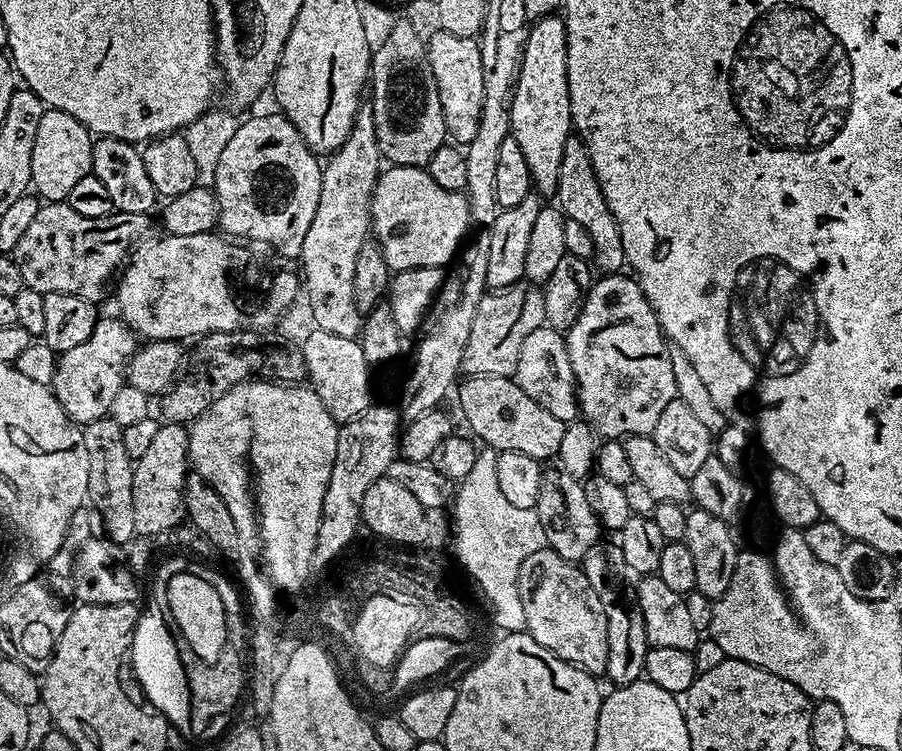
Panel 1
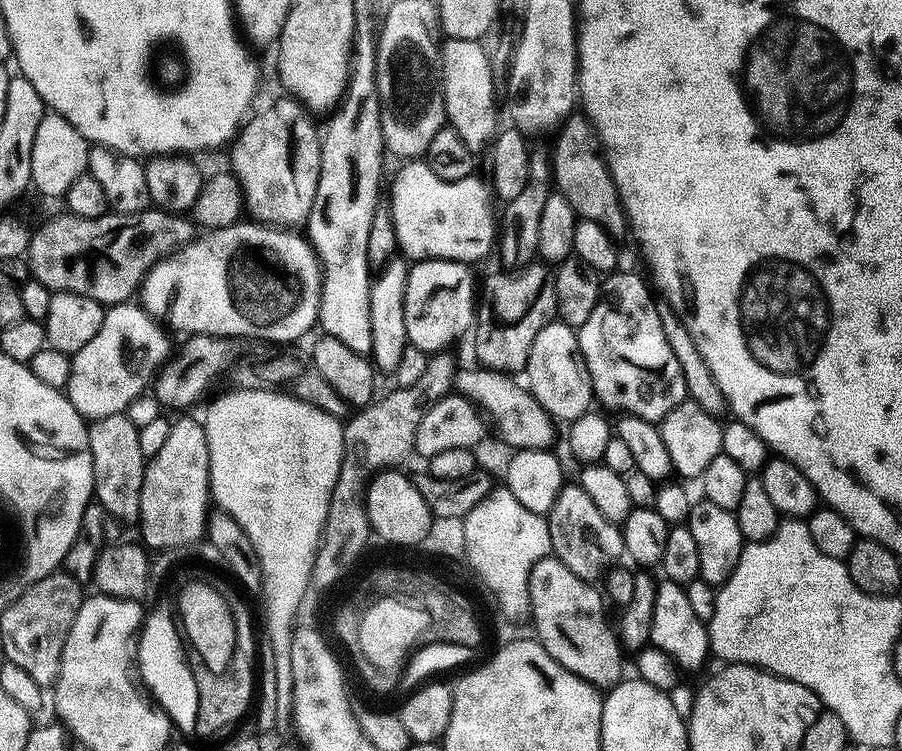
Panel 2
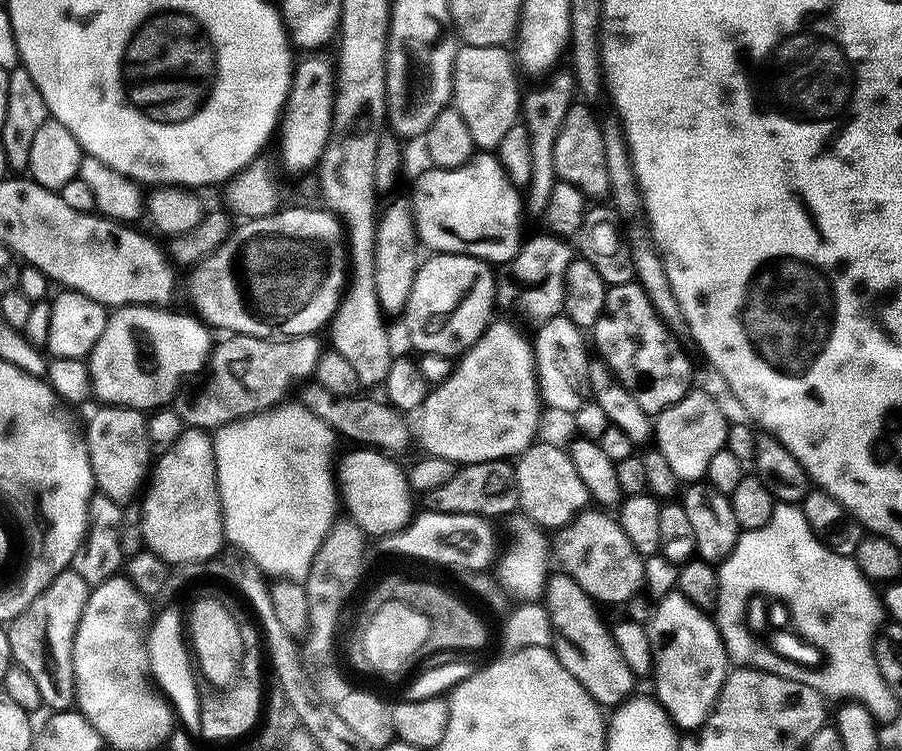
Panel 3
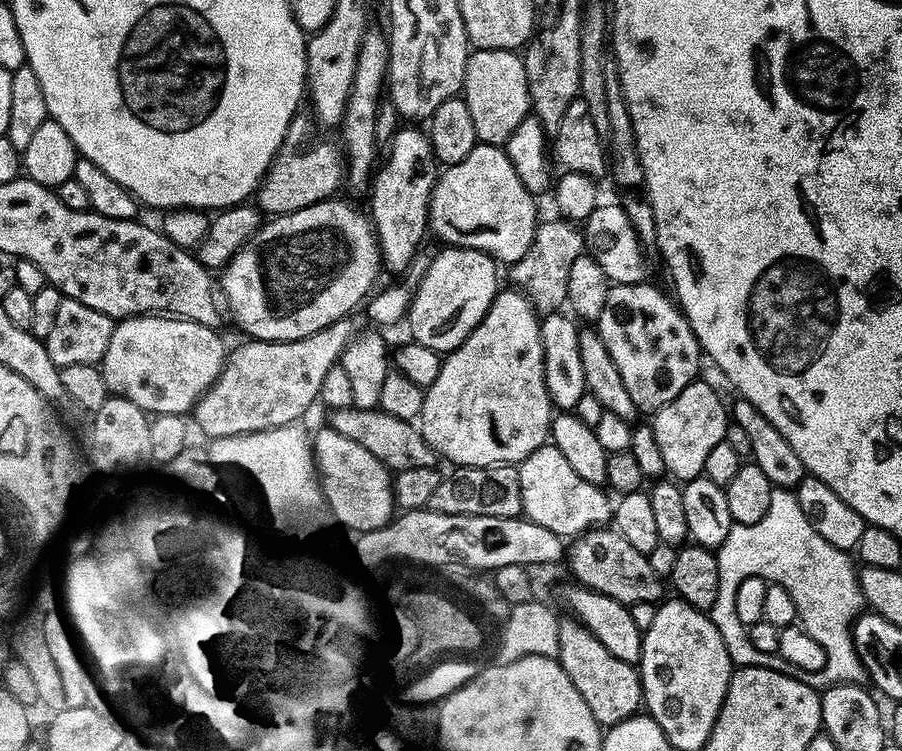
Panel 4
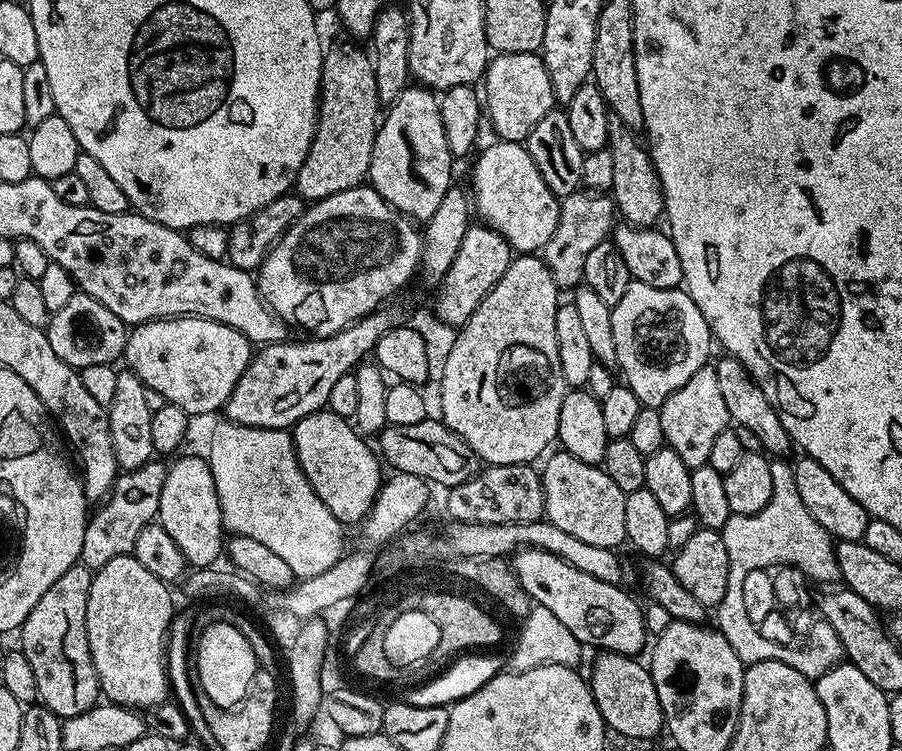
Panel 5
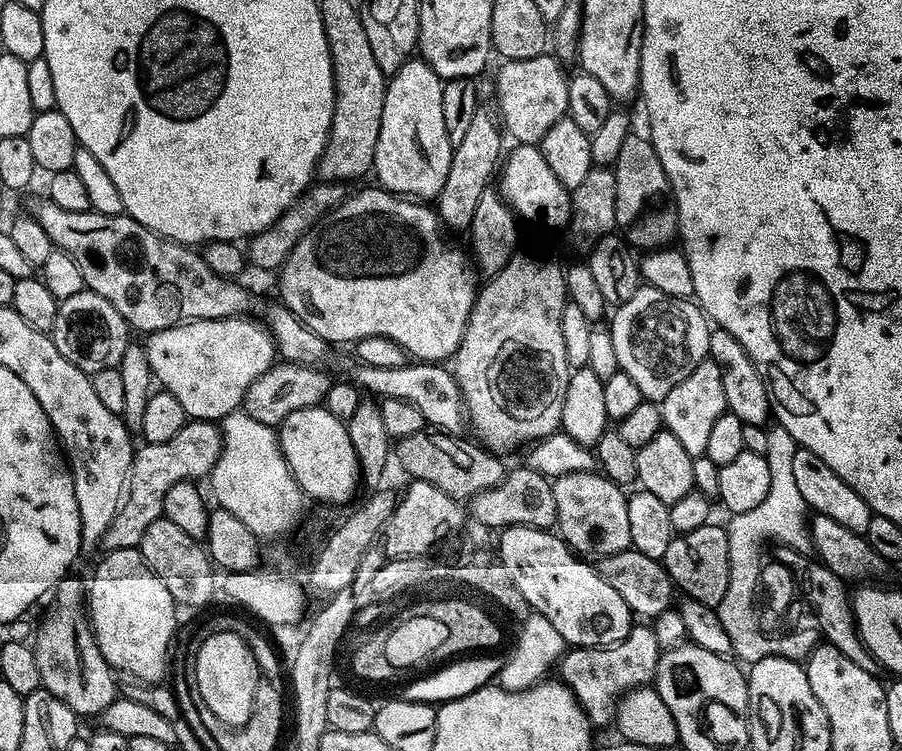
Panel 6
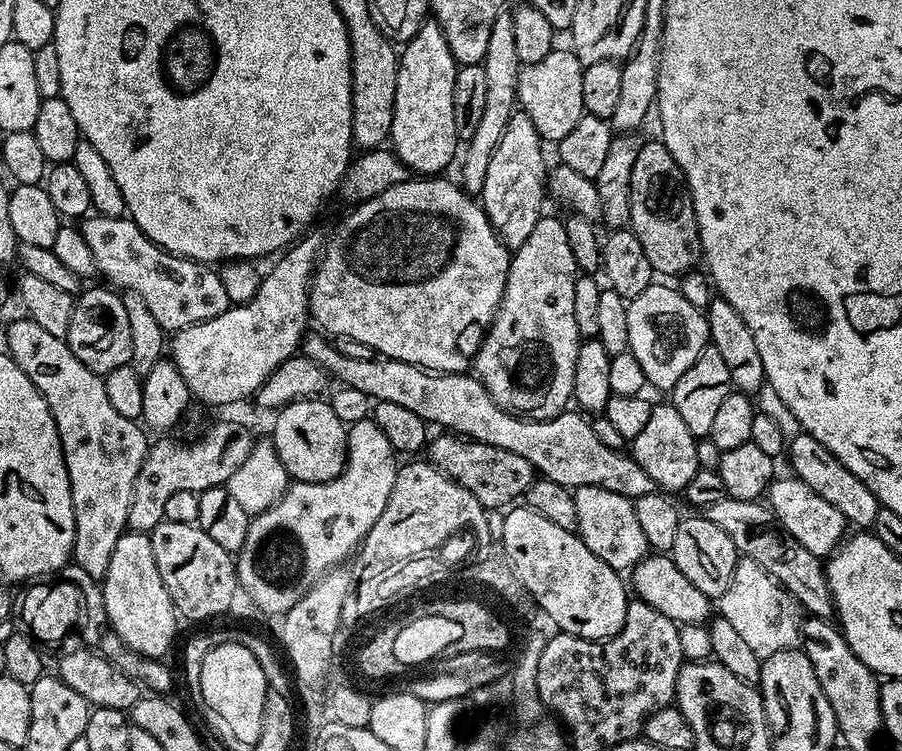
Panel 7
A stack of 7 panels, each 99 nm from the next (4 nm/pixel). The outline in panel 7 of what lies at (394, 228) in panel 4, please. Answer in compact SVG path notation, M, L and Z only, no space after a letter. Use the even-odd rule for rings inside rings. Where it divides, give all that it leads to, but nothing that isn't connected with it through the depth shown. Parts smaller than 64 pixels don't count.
M428 18L421 25L412 40L403 45L396 66L396 93L390 147L408 168L409 173L432 178L452 160L456 152L458 137L454 120L454 90L458 65L450 54L450 46L435 19Z

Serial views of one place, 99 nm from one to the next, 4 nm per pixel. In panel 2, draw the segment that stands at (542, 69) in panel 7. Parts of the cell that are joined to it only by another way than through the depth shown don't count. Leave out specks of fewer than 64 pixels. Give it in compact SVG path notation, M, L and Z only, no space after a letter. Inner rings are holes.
M454 40L443 41L440 48L440 75L444 90L444 114L447 123L457 132L458 138L466 144L473 154L489 147L490 141L498 131L496 124L496 80L492 77L492 60L483 48L480 40Z

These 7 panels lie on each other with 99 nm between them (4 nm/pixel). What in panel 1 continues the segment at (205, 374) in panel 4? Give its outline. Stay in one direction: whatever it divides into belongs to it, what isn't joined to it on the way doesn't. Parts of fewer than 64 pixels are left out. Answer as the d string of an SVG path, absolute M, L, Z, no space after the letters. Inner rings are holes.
M97 319L94 334L86 342L74 346L74 350L59 353L56 361L56 373L50 385L56 401L62 410L76 424L81 426L109 415L112 403L126 388L126 373L138 347L138 337L123 320Z

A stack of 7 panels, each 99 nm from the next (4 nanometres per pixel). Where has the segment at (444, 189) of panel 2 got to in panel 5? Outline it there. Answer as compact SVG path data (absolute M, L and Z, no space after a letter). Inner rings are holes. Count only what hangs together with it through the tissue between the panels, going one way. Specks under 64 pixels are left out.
M497 139L476 160L472 168L470 200L474 212L492 228L516 254L536 254L550 242L558 224L560 200L546 186L534 166L527 147L515 140Z

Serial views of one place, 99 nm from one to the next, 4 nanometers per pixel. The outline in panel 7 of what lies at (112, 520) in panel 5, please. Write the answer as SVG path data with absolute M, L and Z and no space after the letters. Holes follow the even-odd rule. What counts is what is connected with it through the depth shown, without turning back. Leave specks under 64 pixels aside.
M224 420L221 424L216 424L201 440L192 440L189 444L183 444L180 440L168 440L172 438L160 438L160 440L149 447L144 456L142 466L134 478L134 490L130 498L130 510L128 511L128 528L133 532L151 533L154 526L158 526L164 519L166 502L173 494L179 492L195 492L197 494L205 492L208 488L219 488L227 485L228 480L250 458L250 450L254 443L252 432L244 424L235 424L232 420Z

